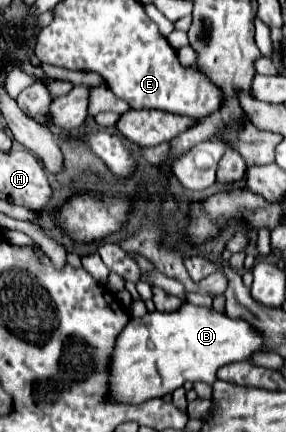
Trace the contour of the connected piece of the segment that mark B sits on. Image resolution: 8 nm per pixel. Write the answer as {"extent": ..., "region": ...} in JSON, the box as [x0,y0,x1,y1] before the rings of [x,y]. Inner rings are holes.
{"extent":[107,303,267,403],"region":[[[185,303],[171,313],[147,313],[141,319],[131,319],[115,341],[109,361],[107,401],[143,403],[173,393],[187,381],[205,381],[213,385],[219,367],[245,361],[255,351],[267,351],[263,337],[249,323],[229,319],[215,309]]]}

